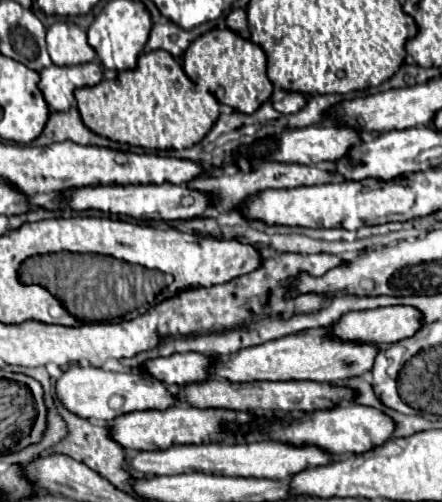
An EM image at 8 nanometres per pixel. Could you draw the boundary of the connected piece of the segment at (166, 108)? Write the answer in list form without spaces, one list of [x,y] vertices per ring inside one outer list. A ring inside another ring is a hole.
[[[167,51],[143,53],[135,69],[121,71],[117,79],[75,91],[83,123],[117,143],[143,149],[187,149],[199,143],[219,117],[219,101],[193,83]]]

